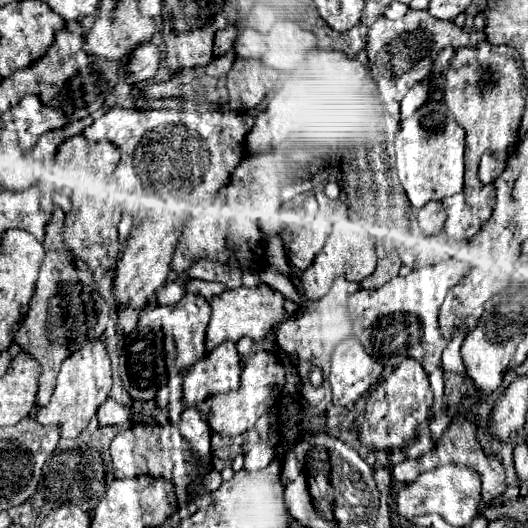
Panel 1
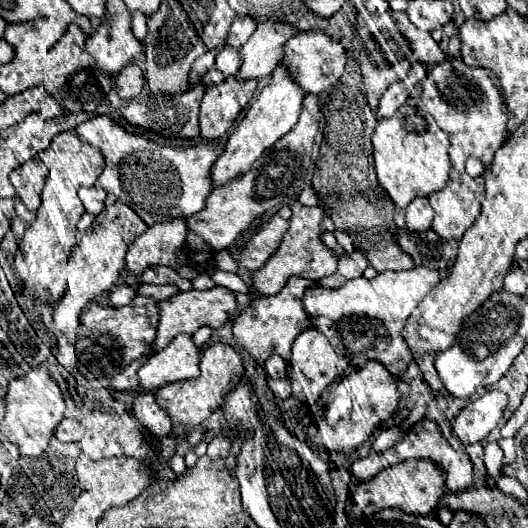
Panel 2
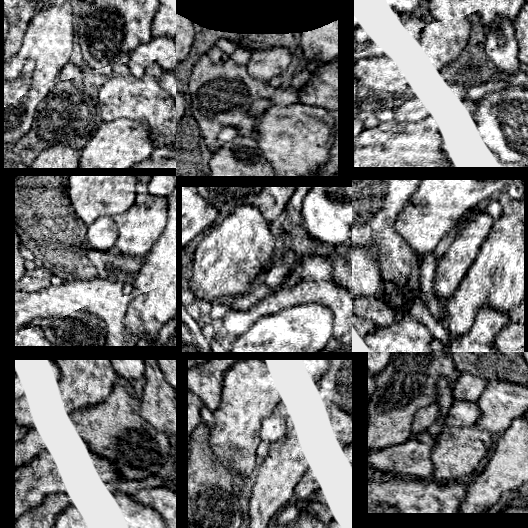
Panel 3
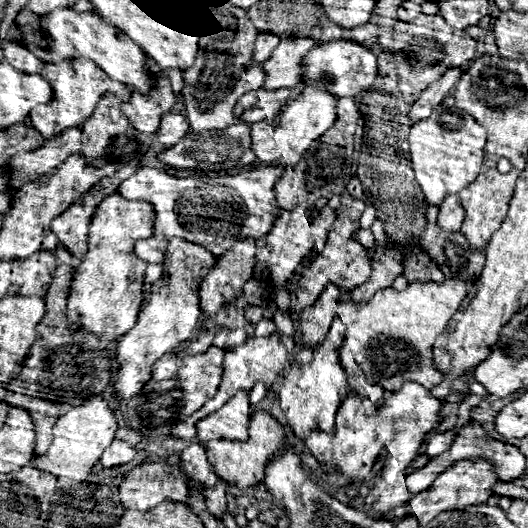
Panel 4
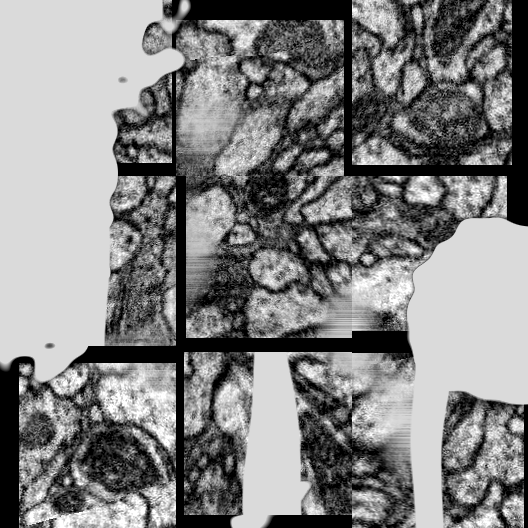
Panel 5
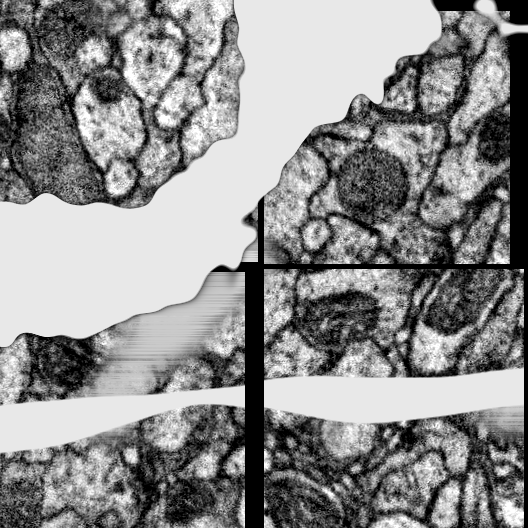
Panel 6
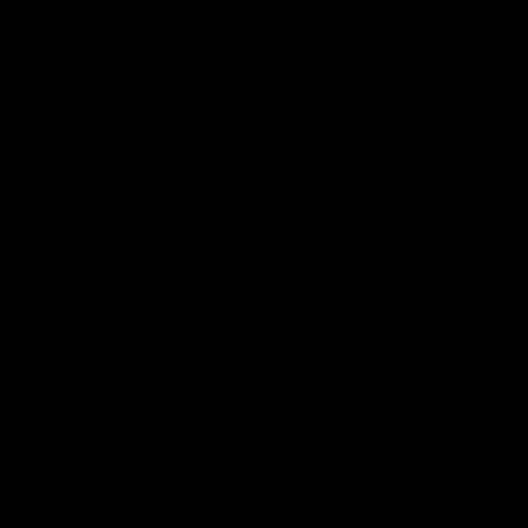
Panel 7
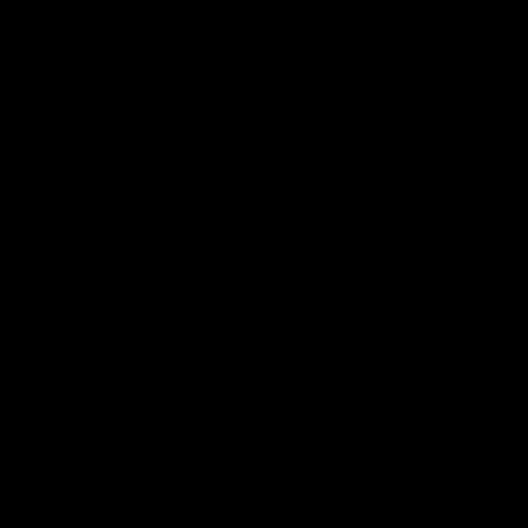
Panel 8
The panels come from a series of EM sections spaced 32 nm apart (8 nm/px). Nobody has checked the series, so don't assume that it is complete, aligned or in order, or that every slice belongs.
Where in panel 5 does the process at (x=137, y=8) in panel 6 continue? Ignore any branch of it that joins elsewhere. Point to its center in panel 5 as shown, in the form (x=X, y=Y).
(x=43, y=425)

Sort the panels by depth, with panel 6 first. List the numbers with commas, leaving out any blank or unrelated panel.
6, 3, 1, 2, 4, 5

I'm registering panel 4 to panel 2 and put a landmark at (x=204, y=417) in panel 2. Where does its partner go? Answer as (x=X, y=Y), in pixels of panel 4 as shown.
(x=252, y=483)

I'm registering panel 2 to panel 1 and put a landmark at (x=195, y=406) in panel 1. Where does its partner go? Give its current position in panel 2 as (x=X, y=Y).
(x=153, y=393)

